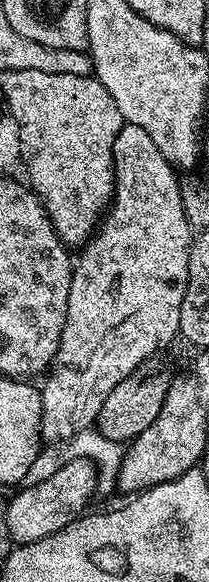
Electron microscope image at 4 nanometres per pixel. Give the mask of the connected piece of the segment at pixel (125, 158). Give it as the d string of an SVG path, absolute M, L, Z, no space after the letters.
M124 123L117 133L117 141L113 141L113 161L115 192L111 195L111 205L74 260L65 329L55 362L41 383L41 435L46 442L48 439L62 444L77 432L88 430L98 420L101 405L105 405L105 397L113 393L113 385L125 381L137 365L158 352L155 351L158 347L173 342L179 335L181 301L187 298L189 281L191 226L183 208L176 168L161 157L161 149L153 145L149 133L132 123Z

